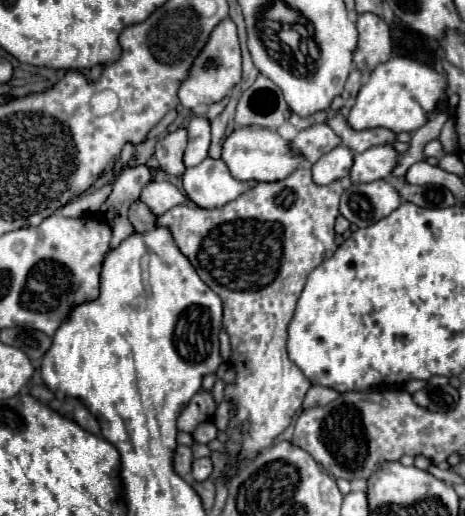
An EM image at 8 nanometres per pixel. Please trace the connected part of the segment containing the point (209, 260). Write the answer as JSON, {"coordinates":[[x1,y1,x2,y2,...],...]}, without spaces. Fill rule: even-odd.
{"coordinates":[[301,166,289,178,281,182,257,184,243,192,237,200,217,210,189,208,187,204,179,204,157,218,159,224,165,224,173,230,173,238,179,250,189,258,201,280,223,300,223,328,231,338,231,366,237,372,235,384,227,384,225,388,225,398,235,402,229,430,239,424,243,426,243,458,251,460,263,448,273,444,273,438,289,426,291,418,301,408,303,398,311,386,309,378,287,356,287,326,309,272,331,258,337,250,333,226,335,218,339,216,341,194,343,184,339,180,327,186,317,186,311,180,309,166]]}

